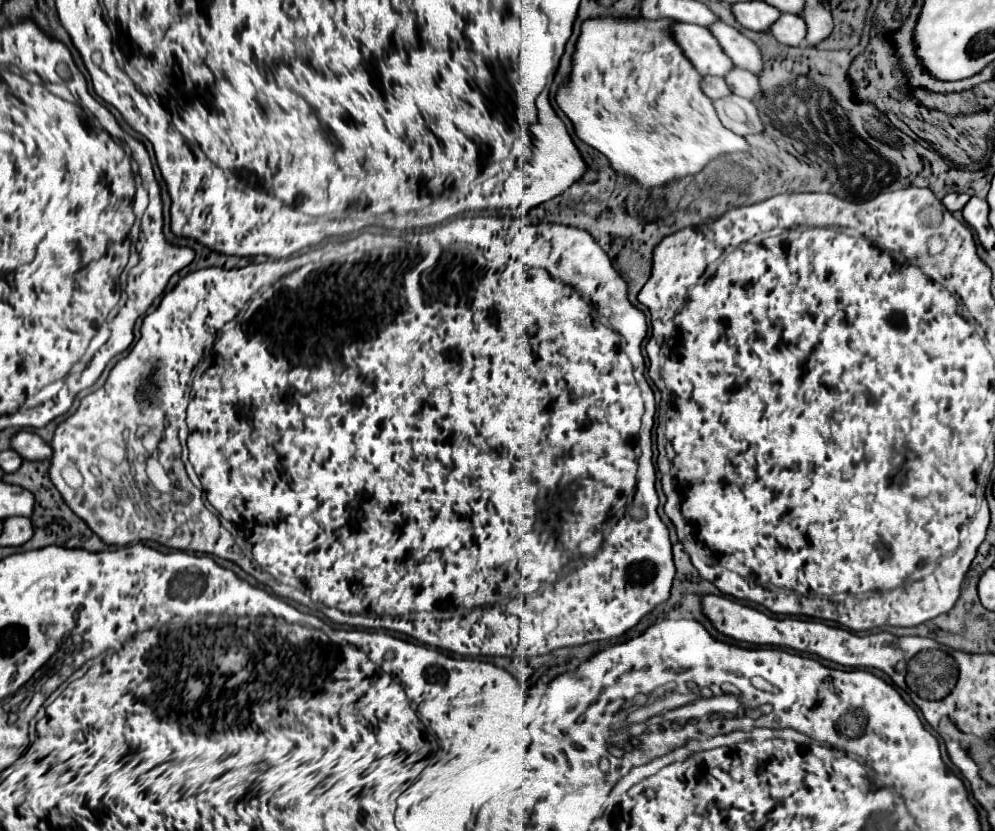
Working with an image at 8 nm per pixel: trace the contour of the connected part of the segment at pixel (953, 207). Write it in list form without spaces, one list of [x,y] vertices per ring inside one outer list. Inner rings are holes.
[[[947,194],[941,202],[949,212],[957,212],[957,210],[963,210],[967,200],[969,200],[969,194]]]

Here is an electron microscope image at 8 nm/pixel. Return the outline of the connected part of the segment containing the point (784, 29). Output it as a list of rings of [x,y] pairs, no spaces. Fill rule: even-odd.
[[[781,14],[769,28],[769,34],[785,46],[801,46],[805,40],[805,22],[797,14]]]

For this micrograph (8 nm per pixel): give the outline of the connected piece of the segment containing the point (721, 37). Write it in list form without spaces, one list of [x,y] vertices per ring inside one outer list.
[[[715,22],[709,26],[709,32],[719,42],[721,50],[733,60],[735,66],[745,68],[753,74],[761,72],[761,54],[759,48],[749,42],[741,32],[737,32],[733,26],[727,26],[723,22]]]

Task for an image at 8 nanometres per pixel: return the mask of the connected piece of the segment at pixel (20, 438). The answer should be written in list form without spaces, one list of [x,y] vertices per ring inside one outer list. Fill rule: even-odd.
[[[25,430],[11,436],[11,450],[15,450],[23,460],[47,460],[53,452],[37,434]]]

